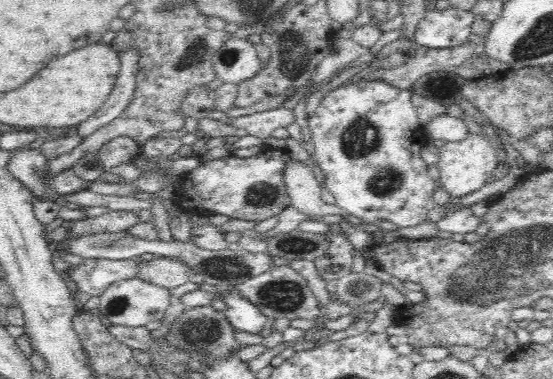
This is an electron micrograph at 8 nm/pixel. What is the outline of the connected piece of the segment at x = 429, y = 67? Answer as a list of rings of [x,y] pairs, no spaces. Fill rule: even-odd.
[[[475,18],[471,27],[472,33],[470,34],[468,41],[462,45],[446,49],[430,49],[419,46],[415,41],[395,40],[386,44],[380,53],[373,59],[372,65],[370,65],[366,71],[362,71],[355,77],[382,78],[386,83],[392,85],[392,87],[397,87],[401,90],[410,90],[420,78],[424,77],[424,75],[430,75],[430,73],[442,73],[442,71],[457,74],[458,67],[468,65],[475,57],[484,56],[490,58],[490,56],[486,55],[484,44],[492,24],[493,22]],[[396,53],[400,53],[400,55],[404,57],[404,63],[402,63],[402,65],[390,65],[390,67],[384,67],[384,65],[382,65],[382,60]]]

